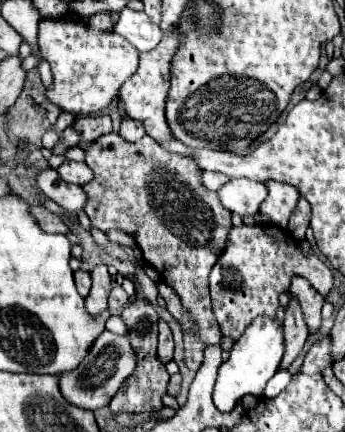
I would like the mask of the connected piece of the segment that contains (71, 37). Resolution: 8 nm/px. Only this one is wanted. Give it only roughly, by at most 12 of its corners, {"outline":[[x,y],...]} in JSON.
{"outline":[[40,18],[46,96],[98,114],[138,68],[124,36]]}

